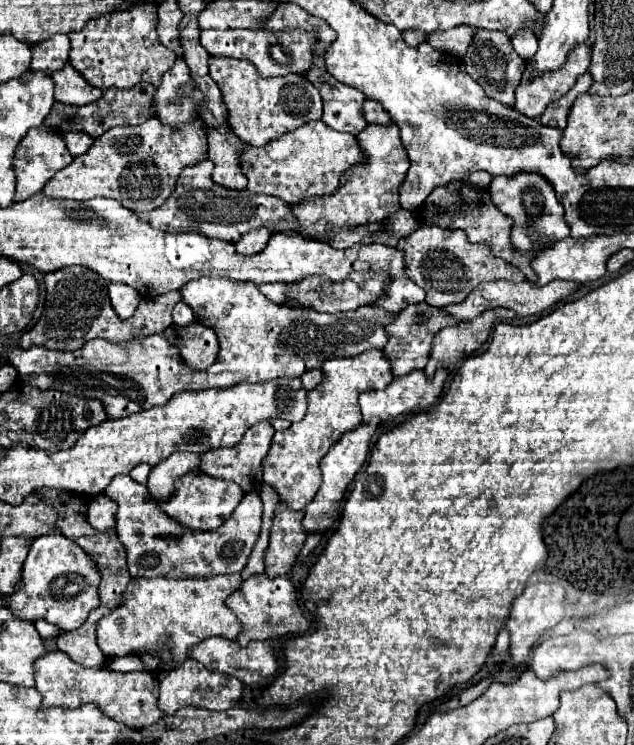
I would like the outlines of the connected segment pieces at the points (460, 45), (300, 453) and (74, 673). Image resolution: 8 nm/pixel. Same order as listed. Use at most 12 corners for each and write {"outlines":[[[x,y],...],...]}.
{"outlines":[[[455,26],[433,34],[427,42],[435,50],[463,58],[473,28]],[[383,350],[323,364],[301,422],[273,436],[263,482],[303,510],[319,462],[393,376]],[[61,650],[35,662],[41,708],[95,704],[147,728],[163,718],[149,672],[85,668]]]}

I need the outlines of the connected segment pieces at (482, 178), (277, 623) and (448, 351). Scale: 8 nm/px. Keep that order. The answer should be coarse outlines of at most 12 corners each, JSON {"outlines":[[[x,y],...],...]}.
{"outlines":[[[487,172],[469,174],[471,186],[489,186],[491,174]],[[287,576],[247,578],[225,602],[241,620],[239,646],[303,634]],[[493,308],[435,334],[425,376],[451,368],[487,342],[489,330],[515,314]]]}

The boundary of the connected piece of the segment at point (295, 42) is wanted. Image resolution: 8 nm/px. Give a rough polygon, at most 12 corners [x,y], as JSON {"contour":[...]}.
{"contour":[[203,30],[211,56],[249,60],[261,76],[303,74],[315,38],[303,30]]}

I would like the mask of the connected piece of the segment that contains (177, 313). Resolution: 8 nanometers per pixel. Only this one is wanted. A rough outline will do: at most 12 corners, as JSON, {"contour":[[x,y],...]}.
{"contour":[[177,302],[173,308],[175,324],[191,324],[195,314],[185,302]]}

